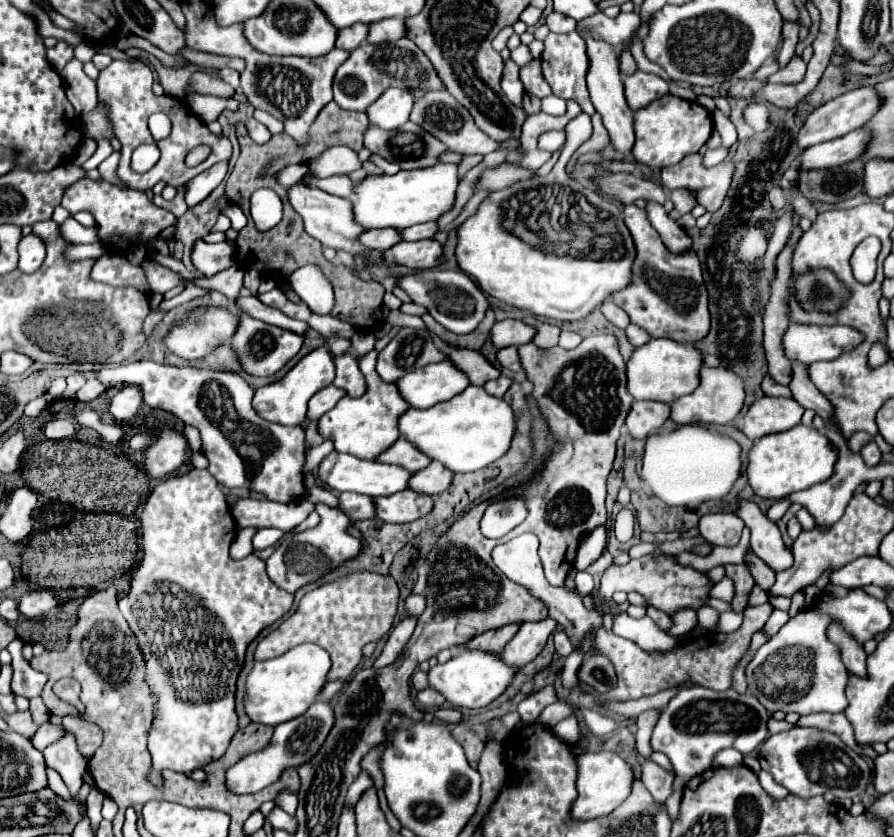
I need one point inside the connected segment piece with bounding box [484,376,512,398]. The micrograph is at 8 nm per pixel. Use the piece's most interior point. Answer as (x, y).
(497, 387)

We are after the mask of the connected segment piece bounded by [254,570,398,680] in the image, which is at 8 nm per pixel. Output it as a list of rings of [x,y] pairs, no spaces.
[[[368,570],[352,572],[308,592],[300,600],[298,610],[258,642],[254,660],[276,658],[298,644],[312,642],[330,654],[332,668],[328,672],[328,680],[346,680],[362,660],[362,646],[372,640],[380,640],[390,632],[396,616],[396,604],[398,586],[392,576],[382,576]]]

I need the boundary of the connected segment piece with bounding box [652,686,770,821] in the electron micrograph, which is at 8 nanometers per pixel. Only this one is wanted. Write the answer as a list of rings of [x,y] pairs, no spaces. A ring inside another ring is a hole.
[[[694,686],[680,690],[670,700],[654,726],[652,748],[664,752],[674,768],[673,791],[665,803],[671,821],[675,820],[679,812],[682,784],[694,774],[702,774],[702,770],[708,770],[720,750],[734,748],[744,756],[754,752],[768,738],[768,720],[770,712],[752,694],[738,694],[736,690],[716,692],[710,688]],[[680,706],[690,708],[680,716]],[[680,766],[684,768],[682,772]]]

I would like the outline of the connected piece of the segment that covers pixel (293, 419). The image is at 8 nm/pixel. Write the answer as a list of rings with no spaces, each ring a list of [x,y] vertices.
[[[318,348],[314,352],[310,352],[308,356],[304,356],[282,380],[268,384],[264,388],[258,388],[252,400],[252,408],[256,410],[258,416],[262,416],[264,420],[272,422],[272,424],[280,424],[280,426],[302,426],[302,422],[306,420],[306,404],[312,398],[312,394],[316,394],[318,390],[330,386],[334,380],[334,360],[328,348]]]

